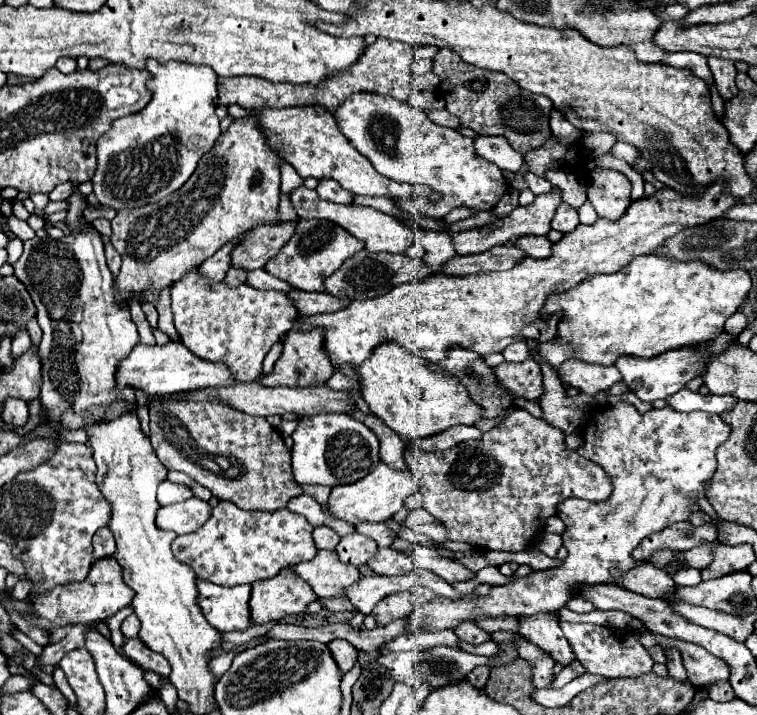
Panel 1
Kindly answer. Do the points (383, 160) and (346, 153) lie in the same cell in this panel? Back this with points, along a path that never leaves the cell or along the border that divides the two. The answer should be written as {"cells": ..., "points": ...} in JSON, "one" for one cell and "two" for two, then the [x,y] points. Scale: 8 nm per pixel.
{"cells":"two","points":[[344,134],[358,152],[368,157],[368,160],[376,167],[378,172],[382,173],[382,176],[390,179]]}

